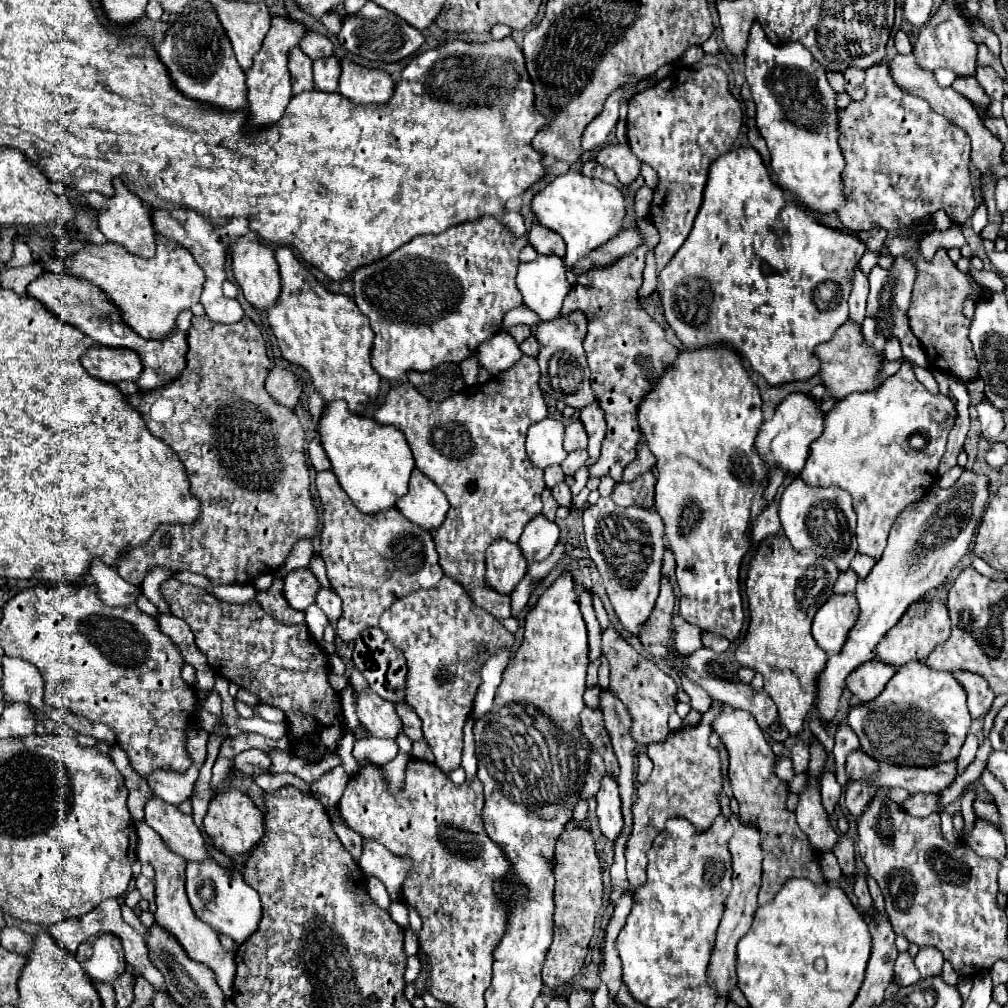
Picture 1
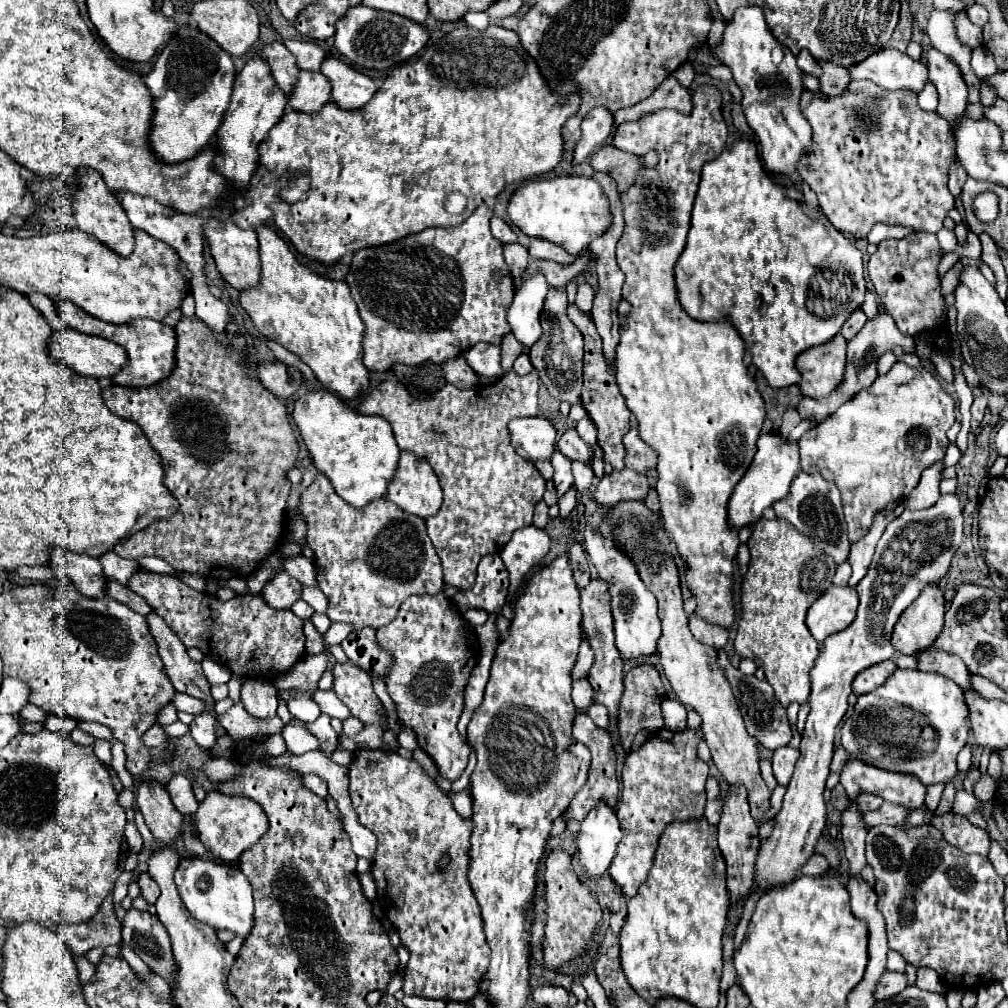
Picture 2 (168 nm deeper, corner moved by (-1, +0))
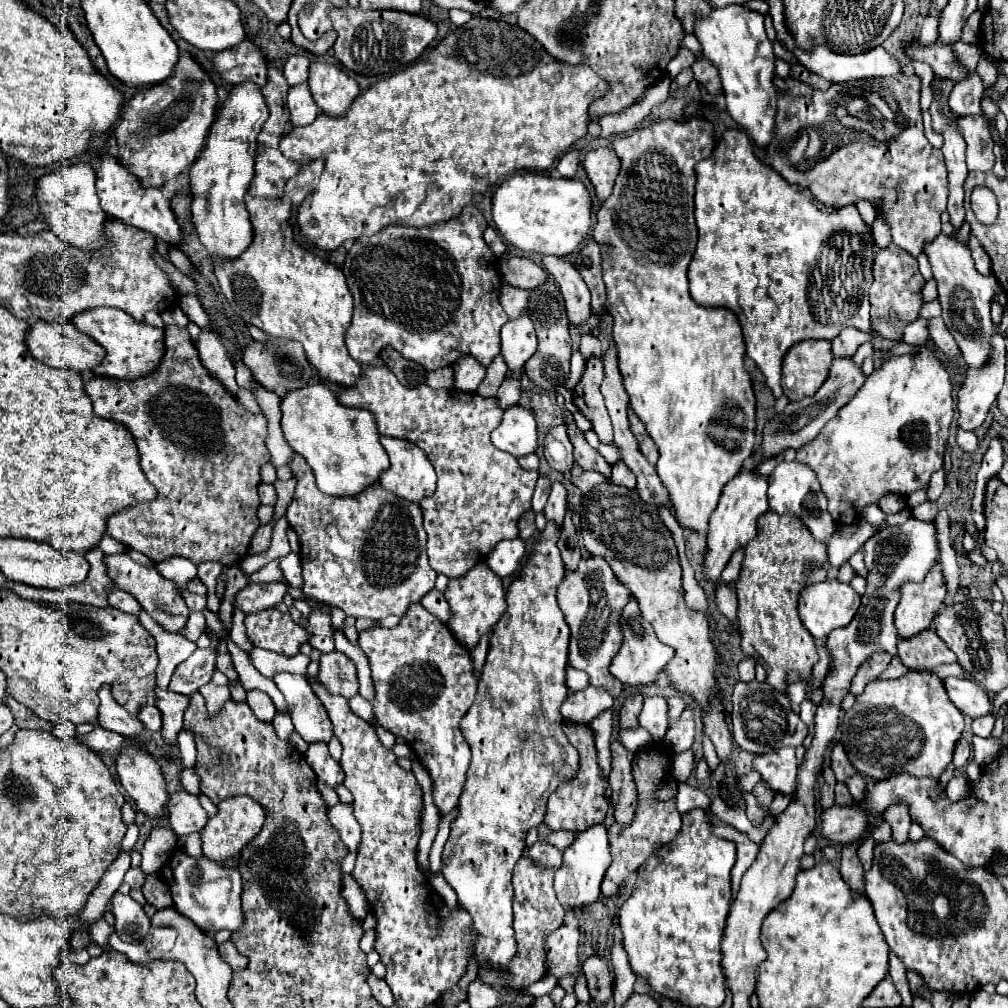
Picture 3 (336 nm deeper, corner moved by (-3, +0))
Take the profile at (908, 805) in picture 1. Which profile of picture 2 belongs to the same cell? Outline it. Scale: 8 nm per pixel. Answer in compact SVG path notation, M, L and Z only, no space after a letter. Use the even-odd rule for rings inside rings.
M883 802L883 806L879 810L865 814L865 824L867 824L867 828L879 826L879 824L903 826L907 822L907 816L909 814L911 814L911 810L905 808L905 806L897 806L897 804L891 804L891 802Z

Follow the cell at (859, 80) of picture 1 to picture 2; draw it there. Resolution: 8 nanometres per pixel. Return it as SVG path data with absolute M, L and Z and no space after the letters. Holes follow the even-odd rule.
M825 62L823 64L823 76L821 76L821 90L827 96L841 96L845 94L847 86L849 86L851 78L849 78L849 70L843 66L837 66L833 62Z

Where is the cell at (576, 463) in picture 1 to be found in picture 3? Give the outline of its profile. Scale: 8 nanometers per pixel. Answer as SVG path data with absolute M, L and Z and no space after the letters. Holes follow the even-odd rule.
M553 482L549 500L547 500L545 508L543 508L543 514L545 514L547 520L555 522L557 528L561 528L565 512L567 512L567 490L565 490L565 486L561 482Z

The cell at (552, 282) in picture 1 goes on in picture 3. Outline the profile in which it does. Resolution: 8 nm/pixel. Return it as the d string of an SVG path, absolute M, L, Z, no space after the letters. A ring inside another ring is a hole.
M523 312L521 318L509 320L501 328L501 356L507 362L509 374L521 372L525 362L537 350L537 336L531 318Z

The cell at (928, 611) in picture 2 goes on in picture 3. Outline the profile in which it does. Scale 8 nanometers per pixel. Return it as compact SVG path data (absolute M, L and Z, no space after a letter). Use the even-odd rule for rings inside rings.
M941 562L927 572L923 582L905 582L899 590L901 598L895 610L895 626L901 638L909 638L927 630L943 606L947 590Z

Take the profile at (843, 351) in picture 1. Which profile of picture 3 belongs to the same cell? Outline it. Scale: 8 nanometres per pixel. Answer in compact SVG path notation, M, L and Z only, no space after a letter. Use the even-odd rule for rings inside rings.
M803 340L795 344L783 358L783 392L789 402L815 394L823 384L823 378L827 378L831 362L831 342ZM791 378L793 386L787 384Z

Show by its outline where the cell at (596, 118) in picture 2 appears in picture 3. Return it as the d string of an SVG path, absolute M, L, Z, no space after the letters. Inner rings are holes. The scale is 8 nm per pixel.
M567 152L567 154L561 158L561 162L557 164L557 172L559 172L563 178L573 178L577 166L579 166L579 152Z

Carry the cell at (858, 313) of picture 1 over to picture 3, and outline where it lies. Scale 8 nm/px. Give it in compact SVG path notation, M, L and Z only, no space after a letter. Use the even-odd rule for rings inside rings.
M855 328L841 330L839 336L831 340L831 354L833 358L851 358L863 342L869 342L869 334Z

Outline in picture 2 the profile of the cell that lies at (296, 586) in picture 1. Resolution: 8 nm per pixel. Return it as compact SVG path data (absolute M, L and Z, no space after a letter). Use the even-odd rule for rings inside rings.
M279 572L271 582L267 582L261 596L271 608L283 610L283 608L291 608L293 602L301 600L301 590L303 590L303 586L299 582L295 582L295 580L289 582L287 572Z

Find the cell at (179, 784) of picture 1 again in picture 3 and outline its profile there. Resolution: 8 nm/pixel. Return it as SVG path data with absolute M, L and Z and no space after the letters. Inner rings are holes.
M185 790L169 796L167 816L169 816L169 826L177 836L189 836L193 832L201 832L209 820L207 812L199 804L199 798L187 794Z

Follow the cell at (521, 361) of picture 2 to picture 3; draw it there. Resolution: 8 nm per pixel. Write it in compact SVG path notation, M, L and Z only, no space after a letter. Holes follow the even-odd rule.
M507 378L501 386L499 386L499 392L495 394L495 398L497 398L497 404L499 404L499 408L511 408L513 404L517 404L517 400L519 400L519 380L517 378Z

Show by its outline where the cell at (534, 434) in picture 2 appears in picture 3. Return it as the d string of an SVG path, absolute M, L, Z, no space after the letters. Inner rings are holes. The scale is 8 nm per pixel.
M511 406L505 410L501 424L491 432L491 442L503 452L519 458L535 452L537 448L537 424L527 408Z

